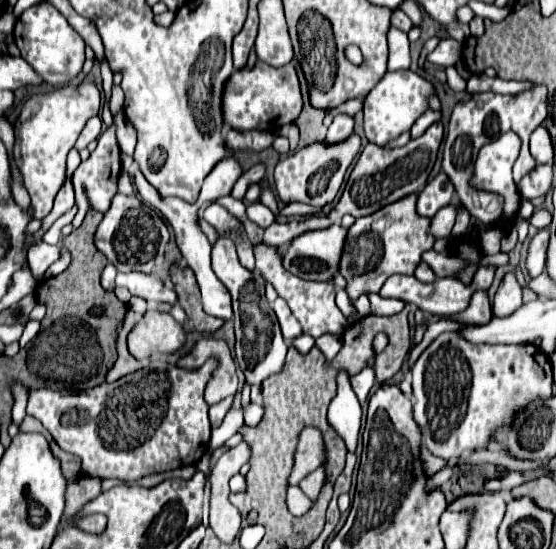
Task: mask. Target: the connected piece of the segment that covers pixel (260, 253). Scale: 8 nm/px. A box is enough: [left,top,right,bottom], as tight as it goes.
[253,243,347,339]

